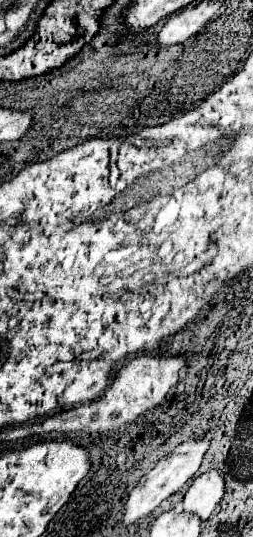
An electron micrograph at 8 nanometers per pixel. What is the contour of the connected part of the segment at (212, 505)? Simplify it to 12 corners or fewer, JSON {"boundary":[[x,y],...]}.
{"boundary":[[220,471],[196,477],[184,511],[206,521],[224,497]]}

